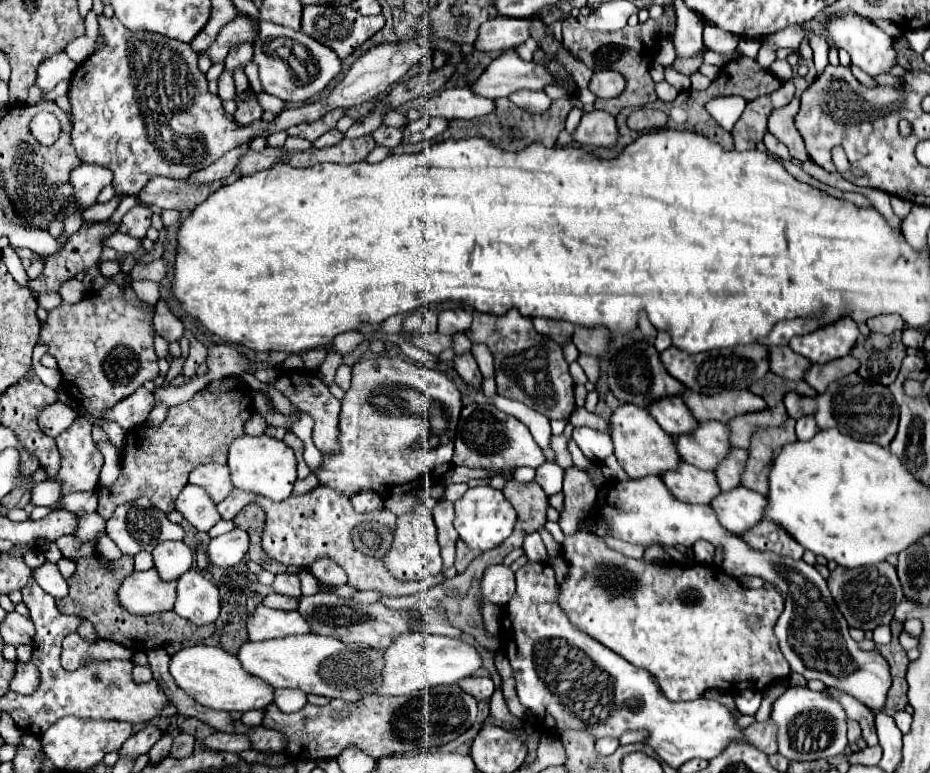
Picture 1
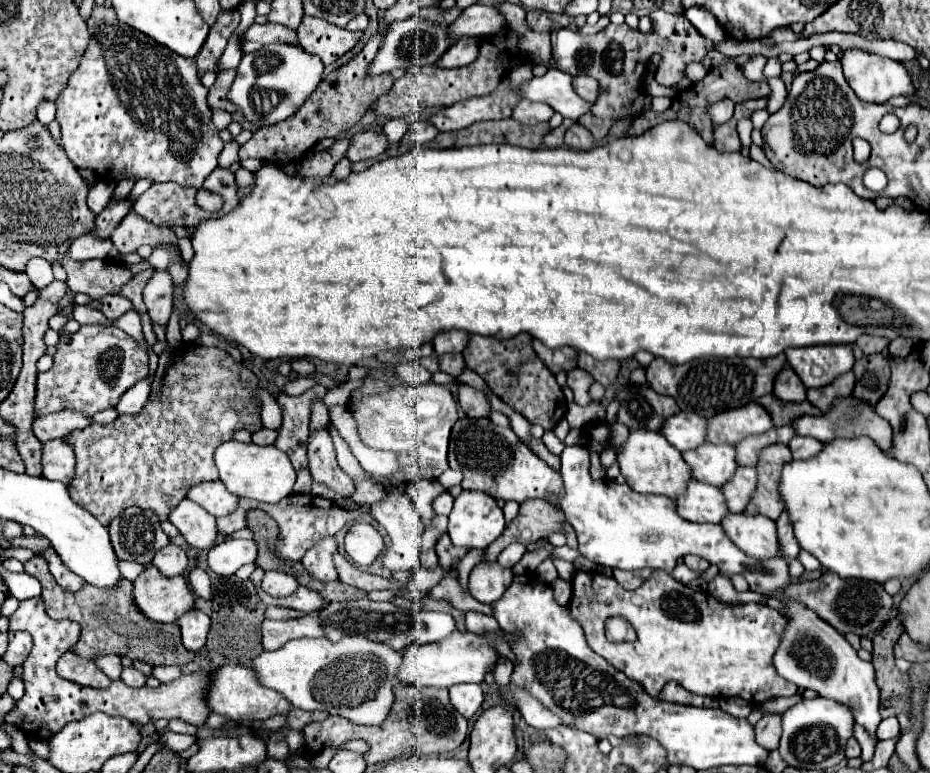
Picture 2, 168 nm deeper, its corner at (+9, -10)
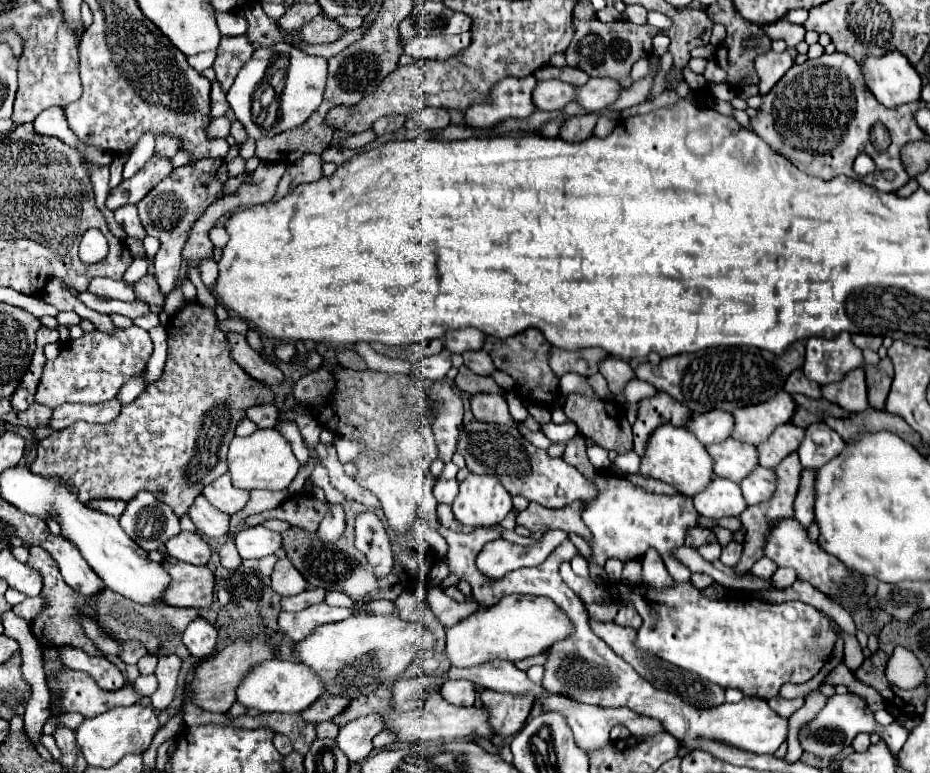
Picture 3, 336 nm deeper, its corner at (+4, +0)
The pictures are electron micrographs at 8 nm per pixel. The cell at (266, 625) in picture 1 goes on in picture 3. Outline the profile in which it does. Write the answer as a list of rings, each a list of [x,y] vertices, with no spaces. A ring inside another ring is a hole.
[[[322,602],[322,604],[308,606],[306,610],[300,610],[300,612],[280,612],[278,626],[292,642],[300,642],[316,626],[328,624],[328,622],[340,622],[348,616],[352,616],[350,608],[334,608]]]

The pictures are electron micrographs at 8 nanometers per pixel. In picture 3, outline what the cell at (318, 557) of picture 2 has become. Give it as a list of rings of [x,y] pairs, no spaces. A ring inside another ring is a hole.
[[[330,504],[330,512],[320,522],[316,534],[322,542],[336,542],[344,534],[344,510],[340,504]]]

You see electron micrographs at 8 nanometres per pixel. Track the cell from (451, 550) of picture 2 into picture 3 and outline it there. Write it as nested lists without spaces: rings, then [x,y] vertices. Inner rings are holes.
[[[440,504],[440,506],[438,506],[438,520],[440,520],[440,524],[442,524],[444,528],[450,528],[450,530],[454,530],[454,532],[464,532],[464,530],[466,530],[466,526],[462,526],[462,524],[456,522],[450,506],[446,506],[446,504]]]

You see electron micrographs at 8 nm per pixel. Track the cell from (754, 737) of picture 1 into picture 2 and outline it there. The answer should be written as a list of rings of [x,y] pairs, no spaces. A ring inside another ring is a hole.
[[[765,714],[755,724],[755,734],[757,734],[757,742],[763,748],[775,750],[779,746],[779,738],[781,738],[781,714]]]

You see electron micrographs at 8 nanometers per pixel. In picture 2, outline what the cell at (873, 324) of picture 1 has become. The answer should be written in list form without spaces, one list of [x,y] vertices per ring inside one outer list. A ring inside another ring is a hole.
[[[859,336],[855,344],[863,350],[863,354],[875,354],[875,352],[883,352],[889,340],[879,338],[879,336]]]

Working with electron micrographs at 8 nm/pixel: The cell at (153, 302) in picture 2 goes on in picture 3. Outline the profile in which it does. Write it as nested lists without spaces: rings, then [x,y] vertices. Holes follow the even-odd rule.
[[[206,158],[198,160],[188,166],[180,166],[172,170],[164,180],[158,182],[144,198],[138,202],[140,220],[150,236],[156,236],[160,240],[160,250],[154,256],[154,276],[160,286],[160,292],[168,296],[176,288],[176,280],[180,274],[182,264],[182,246],[186,242],[188,230],[202,216],[202,212],[214,204],[218,198],[224,196],[224,184],[228,180],[228,168],[226,162],[220,158]]]

